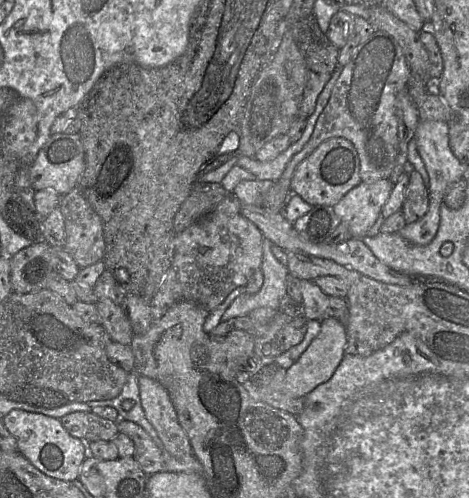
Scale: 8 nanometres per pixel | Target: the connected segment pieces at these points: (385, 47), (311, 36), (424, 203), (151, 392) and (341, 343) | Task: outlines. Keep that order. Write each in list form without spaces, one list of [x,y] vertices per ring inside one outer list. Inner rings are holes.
[[[376,30],[368,38],[359,38],[358,44],[352,49],[351,57],[344,66],[337,79],[329,101],[319,115],[314,131],[304,145],[287,163],[281,177],[278,179],[284,188],[290,188],[290,181],[298,164],[311,154],[322,142],[334,137],[343,137],[349,140],[357,150],[360,160],[360,177],[364,182],[389,178],[398,155],[398,118],[396,115],[396,97],[412,76],[411,68],[398,42],[387,32]]]
[[[314,14],[296,21],[291,32],[306,61],[308,80],[298,107],[298,118],[307,119],[314,111],[317,98],[338,64],[338,49],[324,33]]]
[[[410,169],[409,183],[405,190],[402,212],[407,224],[421,219],[429,208],[429,193],[421,174]]]
[[[138,376],[142,407],[166,450],[176,458],[193,455],[189,438],[179,423],[168,391],[156,380]]]
[[[323,317],[319,334],[312,340],[302,355],[286,369],[284,391],[291,397],[304,397],[334,374],[345,355],[348,337],[344,324],[335,318]]]

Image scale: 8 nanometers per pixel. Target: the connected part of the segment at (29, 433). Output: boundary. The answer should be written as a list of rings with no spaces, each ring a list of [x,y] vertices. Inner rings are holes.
[[[13,409],[3,423],[17,442],[18,452],[35,468],[49,477],[73,481],[79,477],[80,466],[89,455],[86,439],[71,436],[60,420],[44,414]]]

